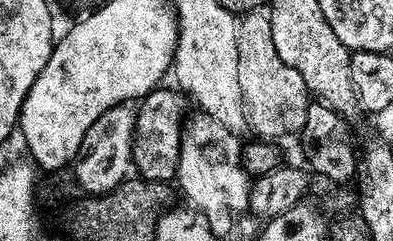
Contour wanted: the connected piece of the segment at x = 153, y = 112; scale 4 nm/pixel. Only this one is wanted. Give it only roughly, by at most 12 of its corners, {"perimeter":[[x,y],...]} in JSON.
{"perimeter":[[155,87],[137,104],[133,170],[178,174],[187,96]]}

